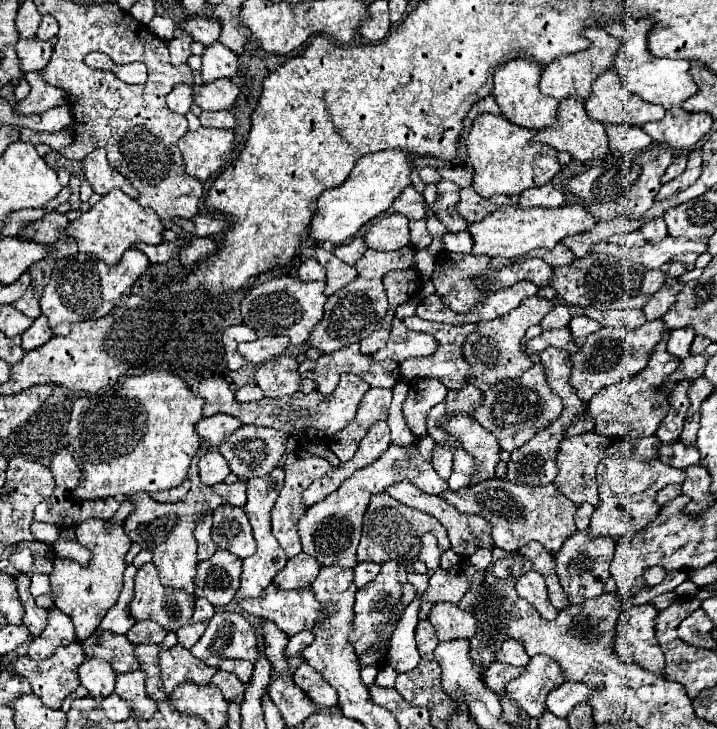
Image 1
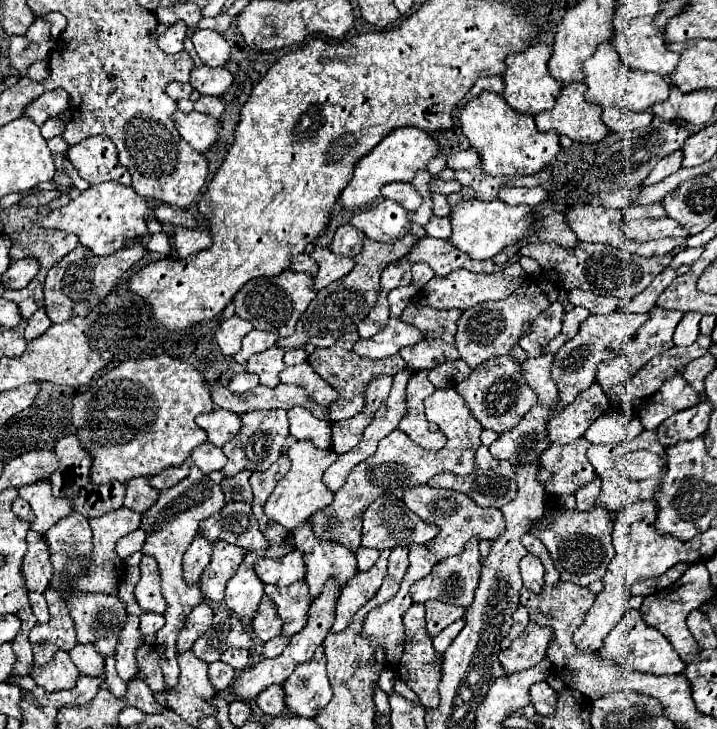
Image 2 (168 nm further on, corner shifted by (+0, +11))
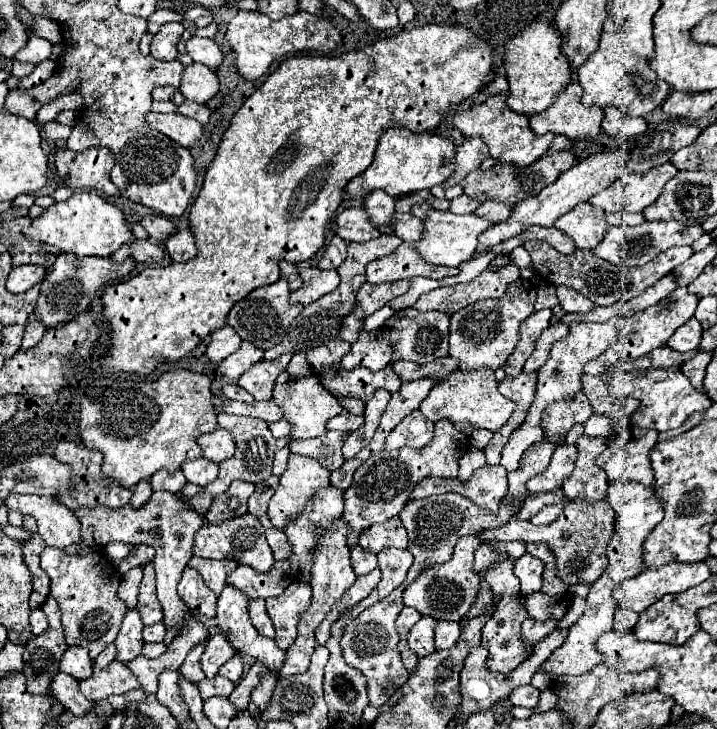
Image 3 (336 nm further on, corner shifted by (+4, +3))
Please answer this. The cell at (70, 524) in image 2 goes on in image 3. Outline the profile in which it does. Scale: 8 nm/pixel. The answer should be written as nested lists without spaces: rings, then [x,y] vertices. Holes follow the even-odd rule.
[[[82,542],[78,544],[82,546],[82,554],[80,556],[70,556],[60,548],[44,548],[40,560],[42,560],[42,570],[48,574],[50,578],[50,596],[58,602],[60,612],[62,612],[62,628],[64,628],[64,638],[68,646],[84,646],[90,650],[90,658],[96,660],[96,656],[116,640],[116,634],[120,630],[120,622],[126,614],[126,604],[116,596],[118,584],[120,584],[120,572],[116,572],[116,566],[98,550],[92,550],[88,546],[84,546]]]

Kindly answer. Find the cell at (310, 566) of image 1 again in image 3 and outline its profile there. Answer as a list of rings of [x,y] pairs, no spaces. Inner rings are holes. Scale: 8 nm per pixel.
[[[276,562],[270,572],[256,572],[250,566],[238,566],[230,576],[228,576],[228,586],[240,588],[242,594],[246,594],[250,600],[252,598],[272,598],[278,596],[286,590],[286,586],[292,582],[292,572],[288,562]]]

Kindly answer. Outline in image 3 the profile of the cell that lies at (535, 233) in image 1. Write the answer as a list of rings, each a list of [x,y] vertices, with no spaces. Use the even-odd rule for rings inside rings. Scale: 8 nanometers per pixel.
[[[430,210],[422,224],[424,224],[424,236],[418,242],[412,242],[412,246],[416,248],[416,254],[424,262],[440,264],[440,266],[458,266],[458,264],[470,260],[476,252],[480,232],[484,232],[486,228],[492,226],[492,222],[488,222],[480,216],[474,216],[474,214],[458,216],[452,212],[438,212],[438,210]]]

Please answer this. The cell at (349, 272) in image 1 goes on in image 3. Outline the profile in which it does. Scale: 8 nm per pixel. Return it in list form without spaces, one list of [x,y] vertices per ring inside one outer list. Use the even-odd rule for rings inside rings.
[[[304,268],[300,270],[300,276],[304,280],[304,284],[290,294],[292,304],[312,304],[314,300],[322,298],[324,294],[332,292],[338,284],[338,272],[336,270],[318,270],[318,268]]]

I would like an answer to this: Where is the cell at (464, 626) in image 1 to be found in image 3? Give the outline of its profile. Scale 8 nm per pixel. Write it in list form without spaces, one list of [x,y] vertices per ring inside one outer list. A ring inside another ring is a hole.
[[[422,616],[414,628],[408,632],[408,646],[412,648],[414,654],[418,656],[428,656],[432,654],[434,648],[434,626],[436,620],[430,616]]]

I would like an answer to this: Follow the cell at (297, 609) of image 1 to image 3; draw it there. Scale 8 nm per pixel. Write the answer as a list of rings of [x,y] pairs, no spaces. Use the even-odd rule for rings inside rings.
[[[292,582],[280,596],[266,600],[268,616],[276,628],[276,644],[280,644],[282,650],[288,650],[288,646],[296,640],[296,624],[298,616],[310,606],[310,584],[304,582]]]

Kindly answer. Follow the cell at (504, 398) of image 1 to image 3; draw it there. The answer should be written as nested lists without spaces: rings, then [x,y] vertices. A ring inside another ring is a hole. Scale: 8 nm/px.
[[[480,368],[480,370],[472,370],[472,372],[456,370],[456,372],[448,374],[442,382],[438,382],[432,388],[428,398],[422,402],[420,412],[426,418],[430,418],[432,422],[446,418],[456,426],[456,430],[460,430],[464,434],[472,434],[474,428],[488,428],[492,432],[500,430],[508,422],[514,408],[516,408],[516,404],[506,400],[498,392],[498,382],[494,378],[494,372],[490,368]]]

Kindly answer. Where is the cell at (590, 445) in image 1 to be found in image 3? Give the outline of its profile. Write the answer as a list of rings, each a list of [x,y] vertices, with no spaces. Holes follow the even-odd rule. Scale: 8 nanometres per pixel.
[[[560,444],[552,454],[550,466],[538,476],[534,476],[532,480],[528,480],[528,490],[530,492],[552,492],[560,488],[564,480],[568,480],[568,476],[572,474],[576,456],[578,456],[578,450],[574,446]]]

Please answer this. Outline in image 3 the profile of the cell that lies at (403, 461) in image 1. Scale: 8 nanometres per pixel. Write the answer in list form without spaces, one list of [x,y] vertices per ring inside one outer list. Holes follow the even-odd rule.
[[[438,420],[434,424],[434,438],[432,444],[424,448],[400,448],[400,450],[382,450],[372,454],[356,472],[352,486],[344,492],[344,520],[350,524],[348,546],[358,542],[360,530],[372,526],[374,522],[390,520],[398,516],[406,502],[410,500],[410,492],[418,484],[418,480],[428,476],[440,478],[456,478],[458,476],[458,460],[464,450],[470,448],[468,436],[458,432],[448,420]]]

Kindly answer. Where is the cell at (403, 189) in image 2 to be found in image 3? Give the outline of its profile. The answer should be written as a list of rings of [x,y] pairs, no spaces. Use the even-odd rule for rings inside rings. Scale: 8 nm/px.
[[[376,190],[364,196],[362,208],[368,212],[372,224],[388,224],[390,216],[394,214],[394,198],[382,190]]]

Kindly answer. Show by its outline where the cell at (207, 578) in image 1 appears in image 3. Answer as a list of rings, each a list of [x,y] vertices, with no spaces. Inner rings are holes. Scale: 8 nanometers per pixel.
[[[192,556],[190,562],[188,562],[190,568],[198,570],[200,576],[204,578],[206,586],[216,594],[220,596],[224,584],[226,584],[226,578],[228,578],[228,572],[232,572],[238,564],[236,560],[204,560],[204,558],[198,558],[198,556]]]

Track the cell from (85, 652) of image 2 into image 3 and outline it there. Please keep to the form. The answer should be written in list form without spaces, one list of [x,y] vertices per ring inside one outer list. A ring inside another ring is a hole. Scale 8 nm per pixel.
[[[82,646],[68,648],[60,660],[60,672],[72,674],[76,680],[86,680],[92,676],[92,660],[88,656],[88,650]]]

